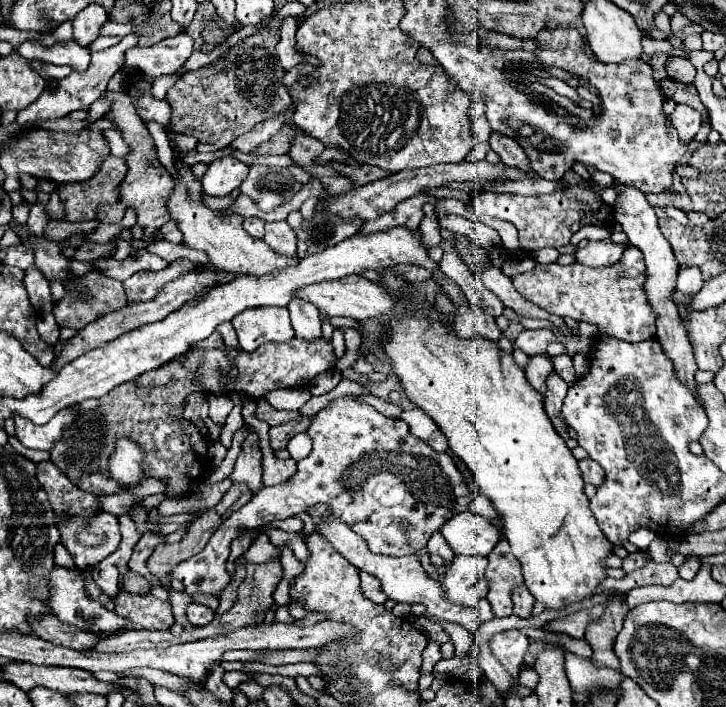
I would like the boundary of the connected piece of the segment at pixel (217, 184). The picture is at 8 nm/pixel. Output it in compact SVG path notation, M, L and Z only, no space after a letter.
M222 157L216 159L208 165L208 171L202 179L204 191L214 197L224 197L230 195L234 189L242 185L248 173L248 165L238 161L236 157Z

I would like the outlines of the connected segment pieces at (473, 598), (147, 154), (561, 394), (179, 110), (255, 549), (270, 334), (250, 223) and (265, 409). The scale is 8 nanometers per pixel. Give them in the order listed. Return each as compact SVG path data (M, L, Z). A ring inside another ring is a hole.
M454 557L442 577L442 589L448 595L446 599L454 605L476 607L480 597L486 597L488 593L488 583L484 579L486 565L486 557Z
M106 91L104 95L110 101L114 101L114 107L108 115L120 127L124 141L132 147L132 153L126 157L126 163L130 169L128 169L126 179L120 183L120 199L126 207L134 207L138 211L138 223L144 225L144 241L150 243L154 239L156 227L162 227L166 221L170 221L170 213L166 213L166 193L170 193L170 189L174 189L174 179L158 163L158 155L154 151L154 139L150 137L144 121L138 117L130 95L128 93L110 93L110 91Z
M550 373L546 385L548 385L548 391L546 391L546 397L544 397L544 409L546 409L546 413L548 413L548 417L550 417L552 425L554 425L554 429L558 431L558 435L564 441L568 441L570 439L568 437L568 429L566 429L566 423L564 423L564 419L560 415L560 407L562 407L562 401L566 397L568 387L566 387L566 383L556 373Z
M276 29L258 31L234 45L228 57L218 65L184 73L166 93L166 101L172 107L168 127L174 133L192 135L198 141L196 149L204 153L224 149L238 135L248 133L254 125L286 113L292 105L292 97L282 83L284 69L276 55L278 41L280 35Z
M260 533L260 535L256 537L256 541L252 543L252 547L250 547L240 559L236 559L234 565L244 565L244 563L266 563L266 561L270 561L270 559L280 559L280 555L282 555L280 547L272 545L266 533Z
M286 307L246 309L232 321L244 351L254 351L262 343L286 343L294 337Z
M256 217L244 219L244 229L246 229L248 235L252 235L254 239L262 239L262 237L264 237L264 221L262 221L262 219L256 219Z
M266 399L258 401L258 409L256 409L256 417L262 421L266 421L268 425L278 425L278 423L286 423L290 419L300 419L302 415L298 411L280 411L270 407L270 403Z

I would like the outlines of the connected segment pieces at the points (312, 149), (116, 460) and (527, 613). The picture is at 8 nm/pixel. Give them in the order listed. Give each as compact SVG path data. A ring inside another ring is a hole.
M300 131L300 133L294 137L288 155L290 155L298 165L306 167L306 165L312 165L312 163L314 163L312 159L314 159L316 155L320 155L320 149L322 149L322 147L324 147L324 145L322 145L318 139L314 139L314 137L306 135L304 131Z
M128 437L118 439L116 453L110 457L110 477L132 489L144 479L140 467L142 461L144 461L144 453L134 441L130 441Z
M520 587L512 593L514 601L514 615L520 619L530 619L532 617L532 607L534 607L534 597L530 597L530 591L526 587Z

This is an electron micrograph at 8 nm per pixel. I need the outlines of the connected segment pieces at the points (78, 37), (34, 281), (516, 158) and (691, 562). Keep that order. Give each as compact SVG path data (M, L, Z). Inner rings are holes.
M90 5L86 7L82 13L76 15L76 19L72 21L74 25L74 41L82 47L88 47L90 43L94 43L100 37L100 27L108 21L106 11L100 5Z
M28 269L26 277L24 277L24 285L28 289L30 303L34 305L34 309L38 309L42 313L50 313L54 303L50 297L50 285L48 285L46 277L42 277L42 273L38 269Z
M492 131L490 133L490 147L492 147L492 151L496 151L500 155L500 159L502 159L504 165L518 167L522 171L535 174L530 166L528 157L526 157L526 153L524 153L524 149L514 139Z
M688 557L688 559L684 561L684 565L678 567L678 575L680 575L682 579L690 581L690 579L694 579L694 575L698 573L700 565L702 565L702 563L700 563L700 557Z

